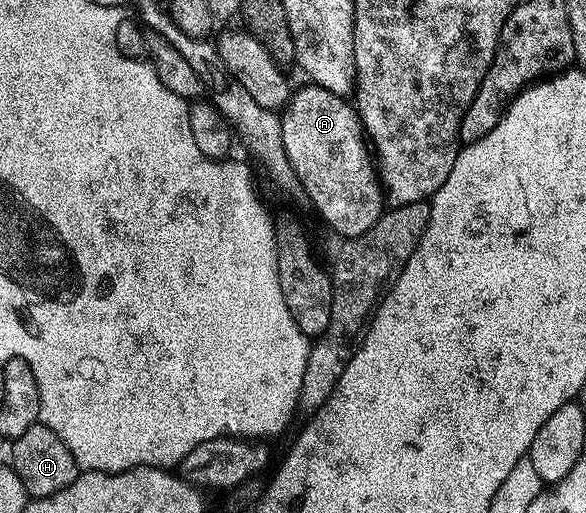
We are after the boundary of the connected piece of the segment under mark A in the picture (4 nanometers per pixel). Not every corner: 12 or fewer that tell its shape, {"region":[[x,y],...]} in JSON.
{"region":[[314,84],[281,114],[295,181],[340,234],[385,209],[363,123]]}

